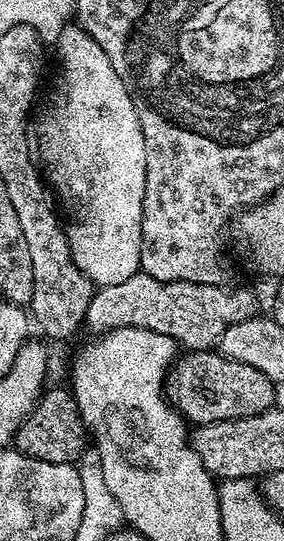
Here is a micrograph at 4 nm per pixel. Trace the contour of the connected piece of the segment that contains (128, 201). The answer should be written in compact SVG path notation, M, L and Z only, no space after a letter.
M66 26L59 34L55 51L61 63L61 105L50 114L49 120L32 125L29 154L43 173L48 187L55 193L60 207L62 204L77 223L64 229L75 266L97 288L119 286L119 282L141 271L141 219L147 174L143 130L123 78L115 74L111 58L103 54L103 46L99 46L91 34L84 32L80 26Z

